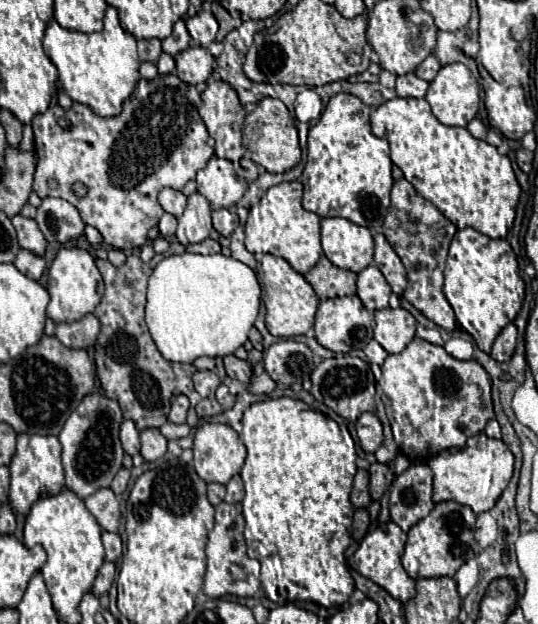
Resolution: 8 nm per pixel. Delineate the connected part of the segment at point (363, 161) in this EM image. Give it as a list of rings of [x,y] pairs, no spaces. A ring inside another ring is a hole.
[[[339,93],[333,95],[317,121],[315,127],[309,129],[309,149],[307,149],[307,165],[301,175],[303,183],[303,207],[307,211],[317,213],[319,217],[343,217],[353,221],[355,225],[367,227],[373,233],[381,231],[383,219],[389,209],[389,193],[393,187],[391,179],[391,159],[389,159],[389,143],[371,133],[369,127],[369,109],[355,95]]]

